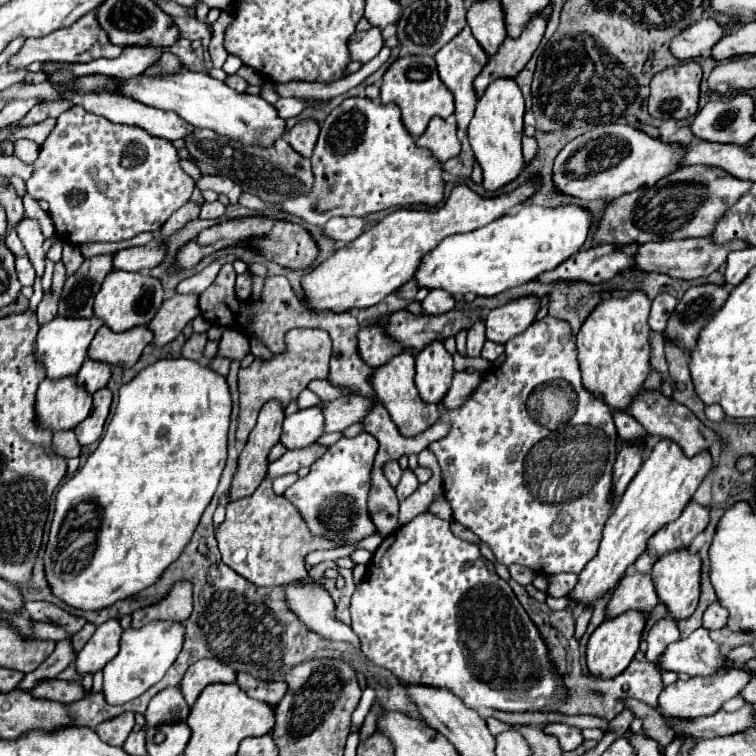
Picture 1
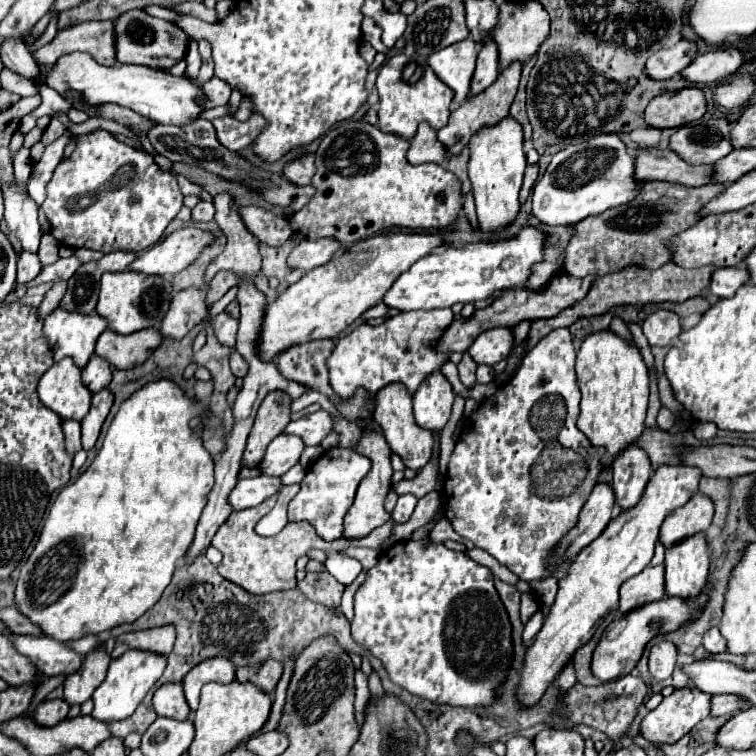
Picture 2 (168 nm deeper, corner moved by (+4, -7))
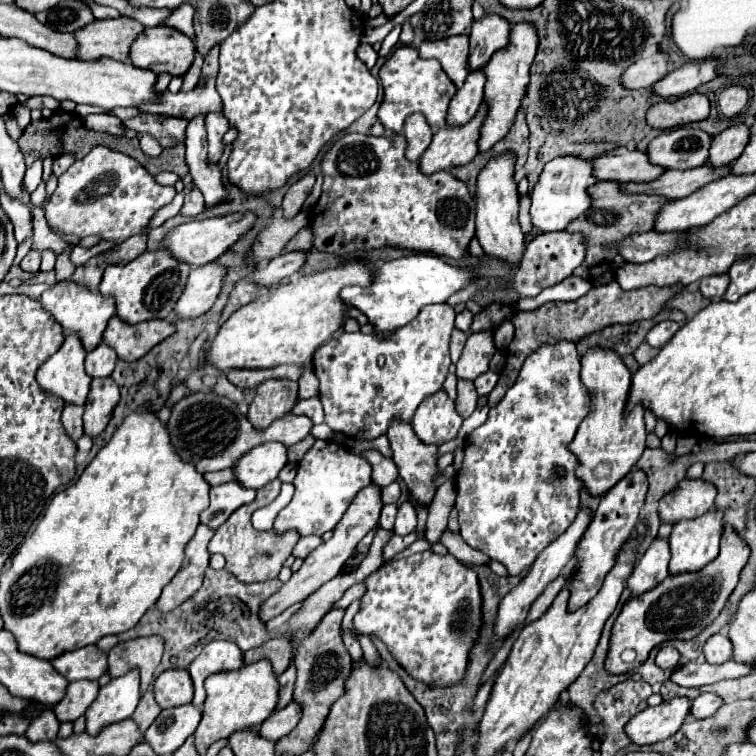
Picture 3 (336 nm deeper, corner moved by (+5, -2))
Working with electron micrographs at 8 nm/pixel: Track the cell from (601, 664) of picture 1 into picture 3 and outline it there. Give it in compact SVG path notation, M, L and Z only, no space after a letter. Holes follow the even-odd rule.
M726 525L722 533L722 543L720 543L720 555L712 563L708 563L704 569L696 573L676 575L676 577L670 575L648 593L628 599L612 627L610 649L604 661L606 671L616 673L616 675L632 673L648 659L648 653L656 645L664 641L672 641L672 639L696 637L706 625L710 625L718 617L728 595L734 591L740 569L746 565L748 557L750 557L750 551L744 539L732 527ZM626 651L636 653L634 661L624 659Z

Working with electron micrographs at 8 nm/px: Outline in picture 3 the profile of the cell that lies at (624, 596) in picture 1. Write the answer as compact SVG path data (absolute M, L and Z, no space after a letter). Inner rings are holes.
M654 541L640 561L634 567L632 577L628 579L628 589L632 595L642 595L656 587L668 577L668 561L670 561L670 547L668 541Z

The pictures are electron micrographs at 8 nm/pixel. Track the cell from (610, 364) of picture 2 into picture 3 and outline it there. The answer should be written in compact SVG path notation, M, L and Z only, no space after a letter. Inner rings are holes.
M604 347L588 349L582 355L580 377L590 391L590 411L582 419L578 433L570 443L570 451L578 455L580 465L576 469L576 475L584 481L584 487L590 489L592 495L602 495L628 471L632 471L646 447L644 407L642 403L638 403L634 409L626 411L632 373L626 367L624 359L616 355L616 351L604 351Z

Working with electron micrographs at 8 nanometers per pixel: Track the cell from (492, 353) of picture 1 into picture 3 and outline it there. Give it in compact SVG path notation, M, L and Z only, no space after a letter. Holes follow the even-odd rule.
M486 371L484 375L476 377L474 379L474 385L476 385L478 395L488 395L494 389L496 381L498 381L498 373L494 373L494 371Z

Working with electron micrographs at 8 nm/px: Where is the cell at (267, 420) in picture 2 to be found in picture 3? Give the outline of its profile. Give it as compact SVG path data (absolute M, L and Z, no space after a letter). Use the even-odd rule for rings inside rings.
M268 379L256 387L256 397L250 403L248 421L264 431L276 419L290 413L298 399L298 383L290 379Z

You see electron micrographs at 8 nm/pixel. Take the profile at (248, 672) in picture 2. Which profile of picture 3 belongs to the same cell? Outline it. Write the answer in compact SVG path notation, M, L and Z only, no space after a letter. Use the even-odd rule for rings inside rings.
M282 635L280 639L270 639L262 647L256 647L256 649L250 649L244 653L244 665L250 665L260 659L268 659L272 663L272 671L276 675L286 671L286 667L290 665L290 659L292 659L292 647L290 647L288 637Z

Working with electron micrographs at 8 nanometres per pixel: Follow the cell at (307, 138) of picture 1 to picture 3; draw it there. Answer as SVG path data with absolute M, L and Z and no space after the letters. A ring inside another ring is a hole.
M310 171L310 173L306 173L304 177L300 177L296 183L292 183L288 187L288 191L284 195L284 201L282 201L282 213L284 213L284 217L290 219L290 217L294 217L302 209L304 199L312 191L314 179L316 179L316 175Z

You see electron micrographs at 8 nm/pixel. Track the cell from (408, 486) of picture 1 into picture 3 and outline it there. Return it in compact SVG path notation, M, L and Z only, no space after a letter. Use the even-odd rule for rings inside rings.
M404 501L398 507L396 523L394 523L394 533L396 535L408 535L416 529L416 507L410 501Z

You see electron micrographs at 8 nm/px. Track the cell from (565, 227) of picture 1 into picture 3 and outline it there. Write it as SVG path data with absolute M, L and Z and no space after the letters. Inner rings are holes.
M414 253L386 261L380 269L376 269L376 277L370 287L344 287L344 291L340 291L340 297L346 305L358 307L362 313L366 313L368 321L376 327L376 333L382 335L412 321L422 307L448 301L450 295L464 289L476 277L478 275L472 267L452 267L438 255Z

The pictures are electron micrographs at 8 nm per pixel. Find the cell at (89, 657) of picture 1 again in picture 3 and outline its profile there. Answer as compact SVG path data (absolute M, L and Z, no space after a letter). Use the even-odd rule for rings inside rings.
M80 679L80 681L74 681L68 685L66 689L66 695L64 699L54 705L54 711L56 711L56 717L60 721L74 721L78 719L80 715L86 713L86 709L90 707L90 703L96 699L98 695L98 681L96 679Z

